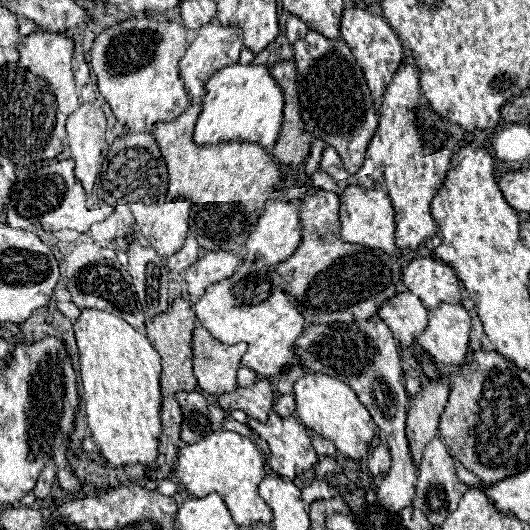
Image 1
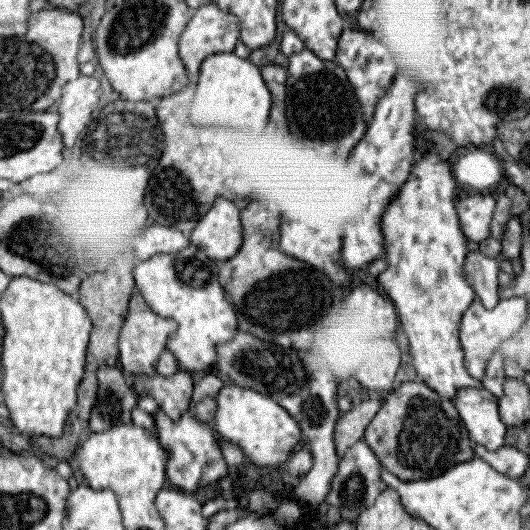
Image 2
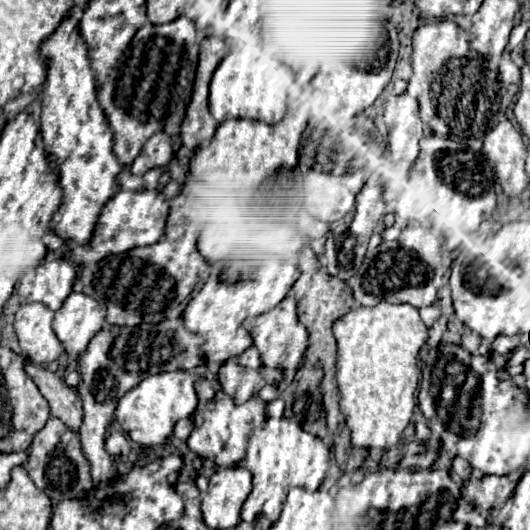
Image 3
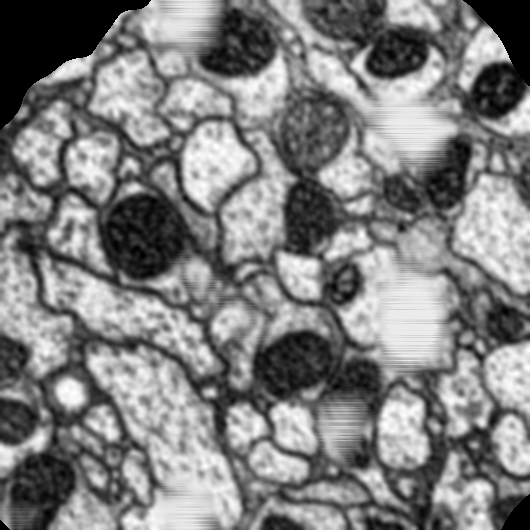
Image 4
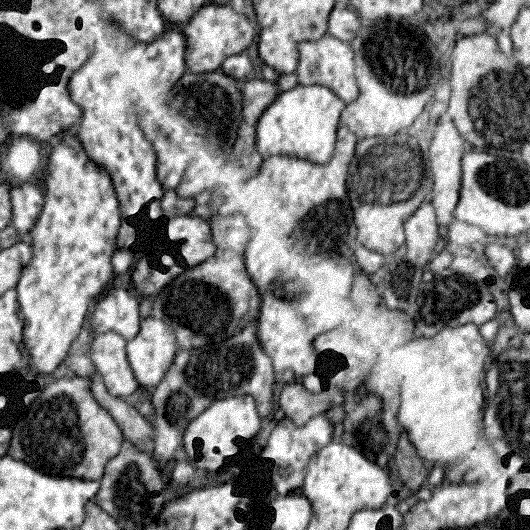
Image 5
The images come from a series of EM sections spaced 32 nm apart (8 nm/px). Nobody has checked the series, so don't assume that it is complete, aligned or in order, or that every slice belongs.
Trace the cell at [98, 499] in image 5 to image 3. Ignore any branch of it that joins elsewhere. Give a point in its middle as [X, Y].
[55, 465]

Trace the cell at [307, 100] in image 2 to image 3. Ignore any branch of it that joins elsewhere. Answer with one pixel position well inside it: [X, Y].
[151, 85]

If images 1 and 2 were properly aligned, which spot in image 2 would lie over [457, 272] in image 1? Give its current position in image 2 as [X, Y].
[396, 306]

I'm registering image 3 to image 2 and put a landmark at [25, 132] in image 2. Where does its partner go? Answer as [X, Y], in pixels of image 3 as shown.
[450, 162]

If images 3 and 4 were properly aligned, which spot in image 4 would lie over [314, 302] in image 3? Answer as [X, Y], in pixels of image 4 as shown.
[426, 253]

